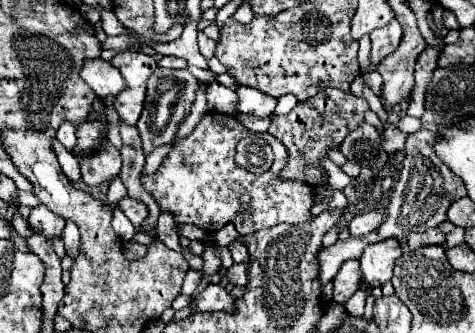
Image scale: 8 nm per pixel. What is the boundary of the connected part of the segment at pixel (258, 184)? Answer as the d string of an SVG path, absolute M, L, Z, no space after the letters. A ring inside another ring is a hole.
M209 111L185 139L175 143L153 175L141 177L141 183L161 209L169 209L175 215L175 223L193 223L205 231L217 231L225 223L233 223L241 235L251 235L279 223L307 223L315 203L313 193L303 183L281 181L277 177L287 161L287 151L281 141L269 133L263 137L275 155L271 169L263 175L253 175L235 165L235 145L247 135L253 133L239 119ZM243 207L251 211L241 211Z

